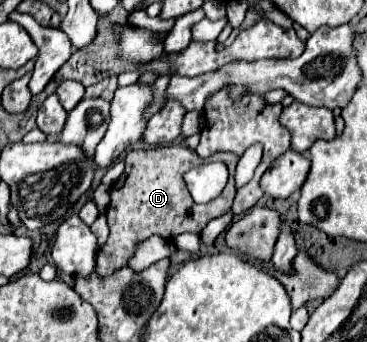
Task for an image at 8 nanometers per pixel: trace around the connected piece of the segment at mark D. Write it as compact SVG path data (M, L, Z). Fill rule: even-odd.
M163 145L155 149L133 149L125 155L125 171L123 175L111 185L109 197L111 203L107 207L107 223L109 223L109 239L101 247L97 255L97 273L101 277L111 275L115 269L127 265L129 257L135 251L135 245L139 241L149 239L151 235L161 235L169 241L173 241L181 233L199 233L205 229L205 225L211 219L221 217L231 209L233 199L235 199L235 165L237 157L233 153L217 153L211 159L201 159L195 151L191 151L185 145ZM207 161L221 161L227 163L229 169L229 181L223 189L223 193L213 199L207 205L199 205L191 199L183 175L195 167L195 163L207 163Z

